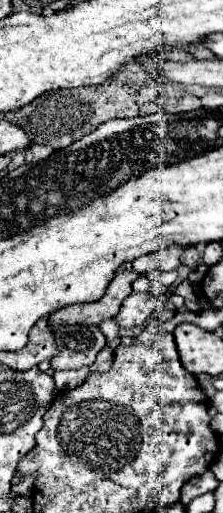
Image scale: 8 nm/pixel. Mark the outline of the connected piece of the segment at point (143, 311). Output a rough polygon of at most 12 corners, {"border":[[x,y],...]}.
{"border":[[133,292],[115,316],[121,328],[143,326],[159,296]]}

